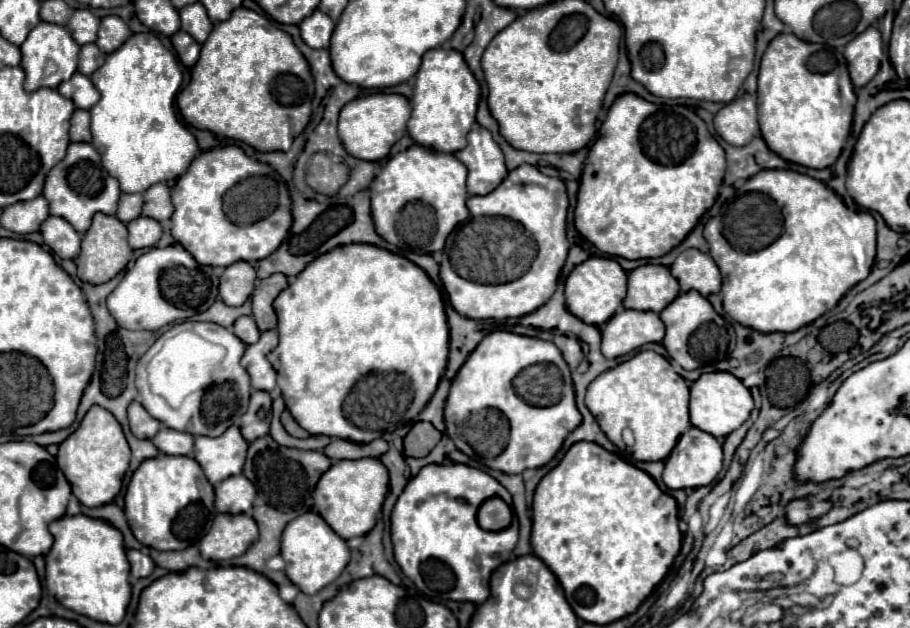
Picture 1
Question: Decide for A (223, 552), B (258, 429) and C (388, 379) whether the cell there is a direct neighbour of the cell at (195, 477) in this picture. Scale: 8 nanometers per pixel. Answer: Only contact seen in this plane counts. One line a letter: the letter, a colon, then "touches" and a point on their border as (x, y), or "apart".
A: touches (209, 529)
B: apart
C: apart

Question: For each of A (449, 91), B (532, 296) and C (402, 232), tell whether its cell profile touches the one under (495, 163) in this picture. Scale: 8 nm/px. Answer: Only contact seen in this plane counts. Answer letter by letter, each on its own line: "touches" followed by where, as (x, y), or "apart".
A: touches (466, 138)
B: touches (490, 191)
C: touches (466, 174)

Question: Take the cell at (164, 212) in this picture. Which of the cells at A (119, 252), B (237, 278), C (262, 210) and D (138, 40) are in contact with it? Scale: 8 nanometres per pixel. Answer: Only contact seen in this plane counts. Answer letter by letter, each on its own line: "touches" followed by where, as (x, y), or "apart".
A: apart
B: apart
C: touches (171, 203)
D: touches (153, 184)

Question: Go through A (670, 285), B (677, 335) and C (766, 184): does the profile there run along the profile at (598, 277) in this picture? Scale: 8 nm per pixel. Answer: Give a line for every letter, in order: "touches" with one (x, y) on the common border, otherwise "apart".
A: touches (626, 289)
B: apart
C: apart

